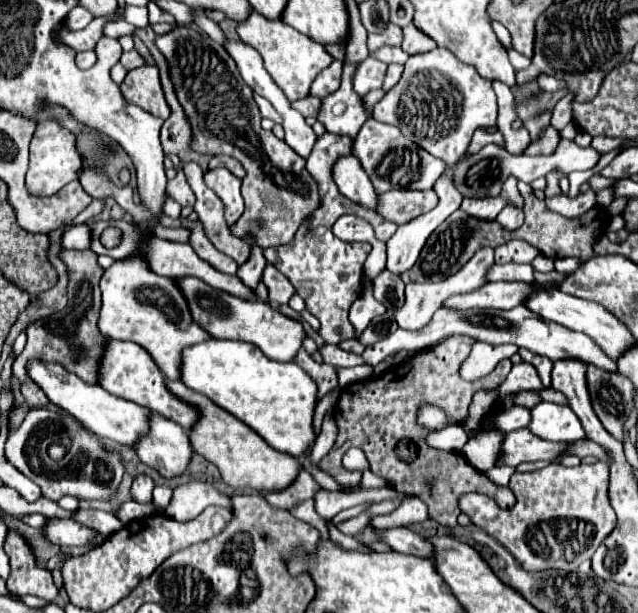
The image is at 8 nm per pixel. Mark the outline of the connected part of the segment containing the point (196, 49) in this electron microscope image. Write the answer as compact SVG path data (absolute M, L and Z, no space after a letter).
M177 25L173 31L159 35L155 45L169 63L177 99L191 125L191 149L197 153L235 157L247 171L241 189L245 197L241 237L245 231L243 227L251 227L257 229L255 239L263 249L289 243L301 219L319 203L317 185L305 169L305 161L293 155L287 143L281 143L271 131L261 127L253 91L241 79L237 65L219 43L191 27Z

